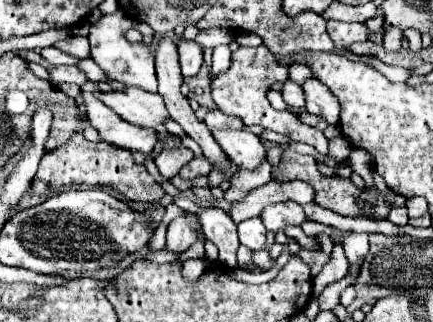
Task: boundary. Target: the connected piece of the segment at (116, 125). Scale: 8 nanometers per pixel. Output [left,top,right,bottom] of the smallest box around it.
[82,93,176,197]

